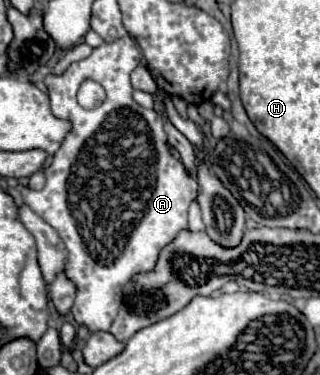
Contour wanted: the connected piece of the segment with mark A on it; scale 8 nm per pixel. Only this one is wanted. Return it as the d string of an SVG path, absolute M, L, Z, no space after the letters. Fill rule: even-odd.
M125 35L117 41L103 43L93 49L93 53L77 63L71 63L63 75L47 75L45 83L49 89L51 111L55 117L71 123L63 145L53 155L53 163L45 169L47 183L41 191L21 189L23 203L29 205L41 219L45 219L63 239L67 249L65 275L77 287L75 303L71 315L77 325L93 331L107 331L117 317L121 303L121 289L131 279L131 275L153 269L159 249L165 247L177 231L187 227L187 209L193 199L197 199L197 181L187 173L183 163L173 157L167 147L167 135L163 131L163 121L155 109L143 109L133 99L133 87L129 81L131 71L141 63L141 51L137 43ZM85 79L93 79L107 91L107 101L97 109L83 109L77 103L77 89Z

